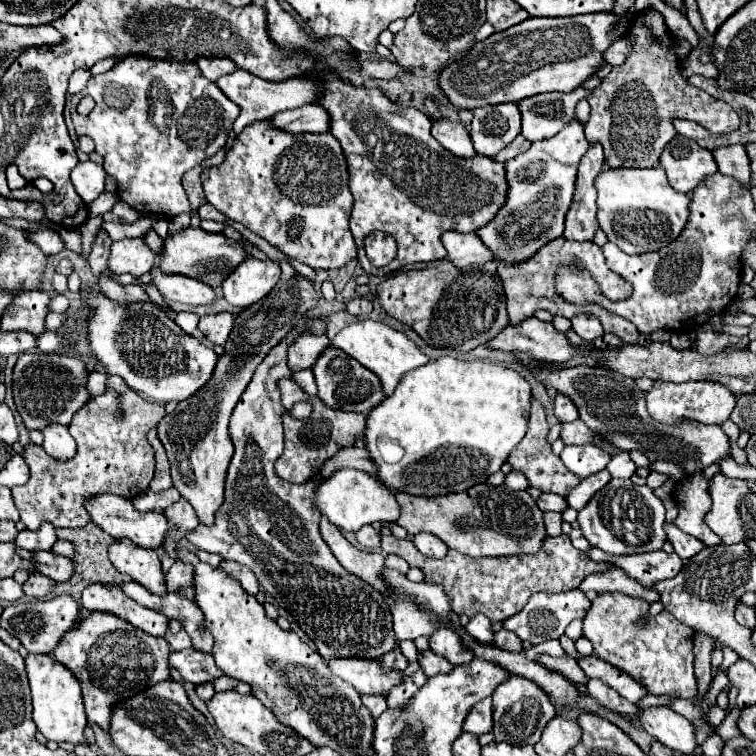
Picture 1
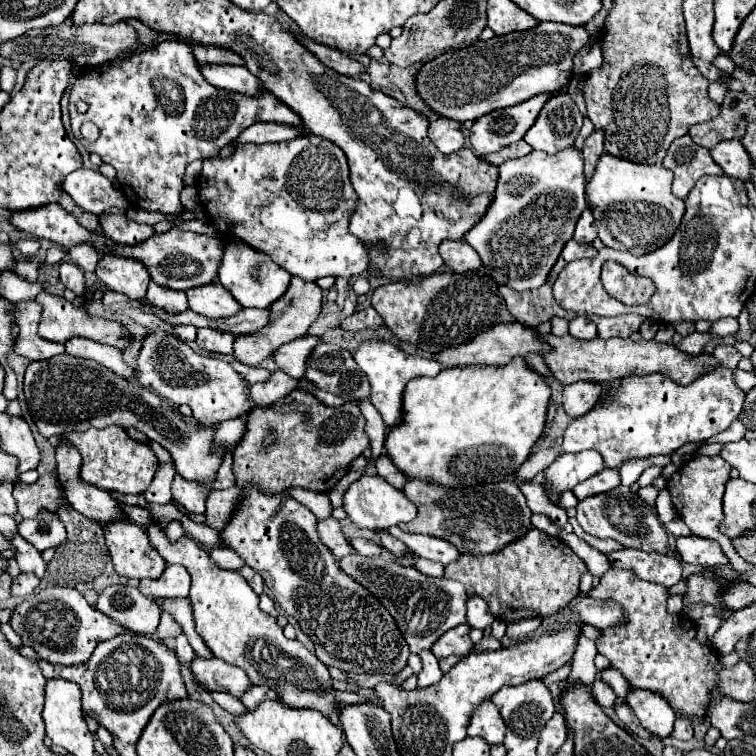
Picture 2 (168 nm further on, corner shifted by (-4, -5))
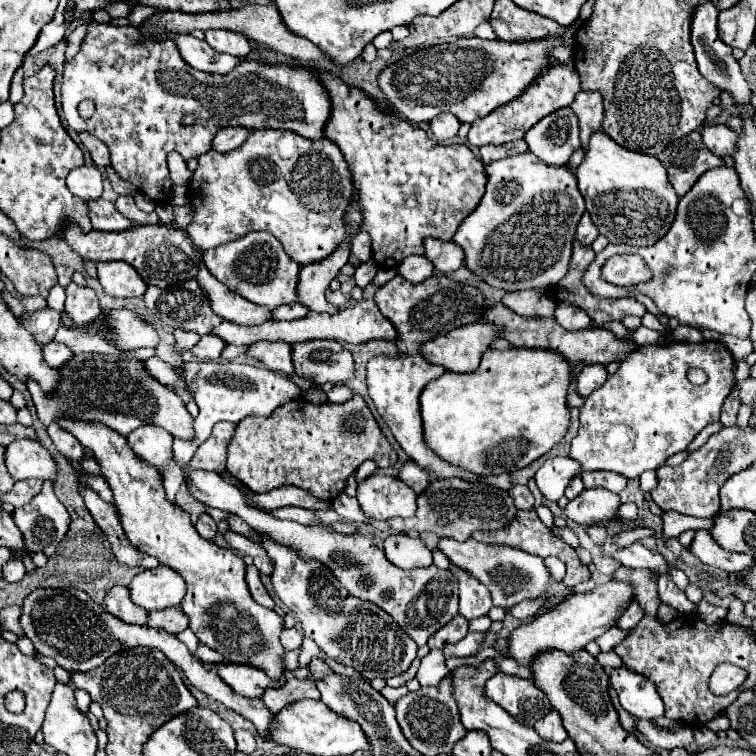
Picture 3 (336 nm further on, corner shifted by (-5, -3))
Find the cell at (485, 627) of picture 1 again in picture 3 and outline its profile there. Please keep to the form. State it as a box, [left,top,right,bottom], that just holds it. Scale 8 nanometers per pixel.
[452,565,492,619]

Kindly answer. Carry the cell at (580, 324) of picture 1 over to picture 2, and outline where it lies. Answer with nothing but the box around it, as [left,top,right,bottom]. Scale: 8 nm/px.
[569,315,597,339]

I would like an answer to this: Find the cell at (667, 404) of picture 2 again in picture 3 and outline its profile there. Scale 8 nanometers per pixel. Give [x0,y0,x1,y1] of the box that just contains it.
[570,341,736,479]

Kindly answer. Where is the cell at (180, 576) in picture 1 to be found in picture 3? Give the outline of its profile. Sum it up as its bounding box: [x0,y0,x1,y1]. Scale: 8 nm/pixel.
[130,565,186,611]

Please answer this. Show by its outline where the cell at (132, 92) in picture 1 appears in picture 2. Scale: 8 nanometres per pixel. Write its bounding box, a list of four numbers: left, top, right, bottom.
[69,41,303,213]

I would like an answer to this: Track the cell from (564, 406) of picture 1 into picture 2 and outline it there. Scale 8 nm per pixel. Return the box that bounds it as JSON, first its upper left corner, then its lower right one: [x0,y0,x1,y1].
[563,381,603,417]

